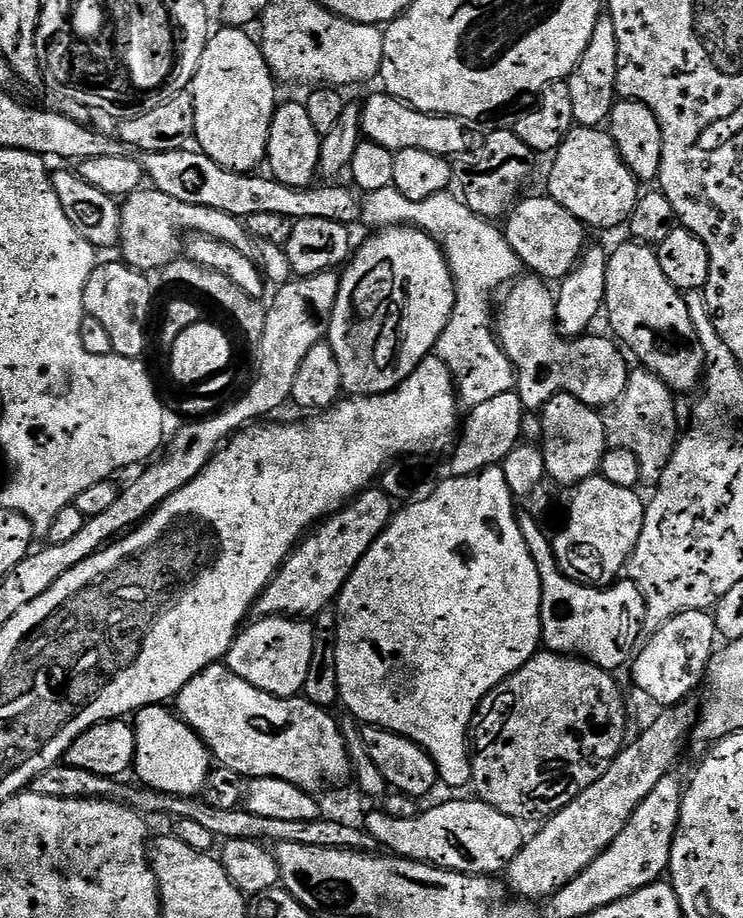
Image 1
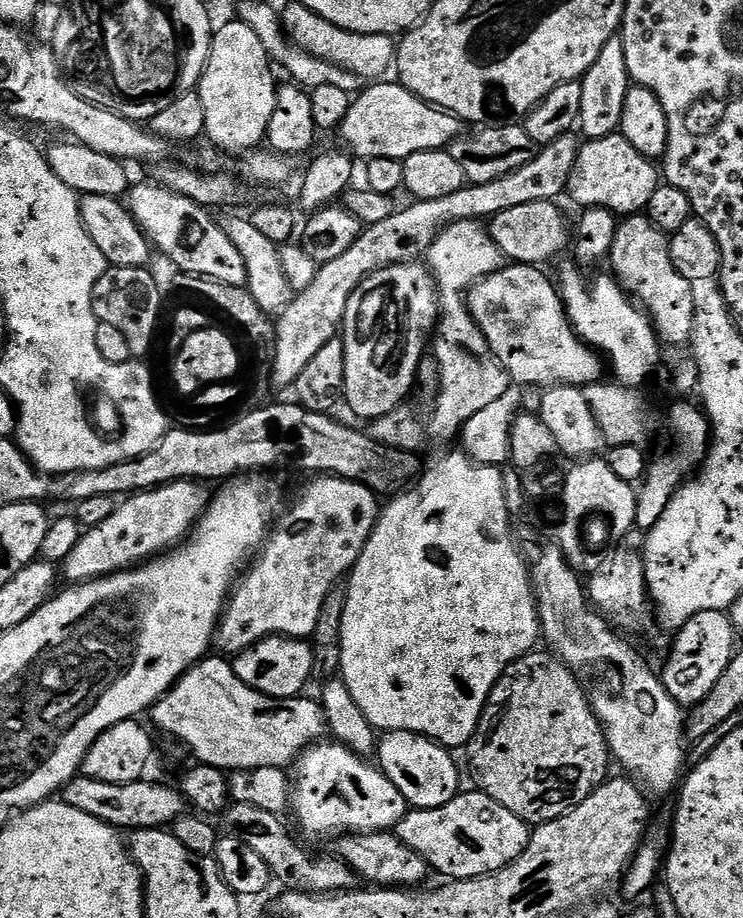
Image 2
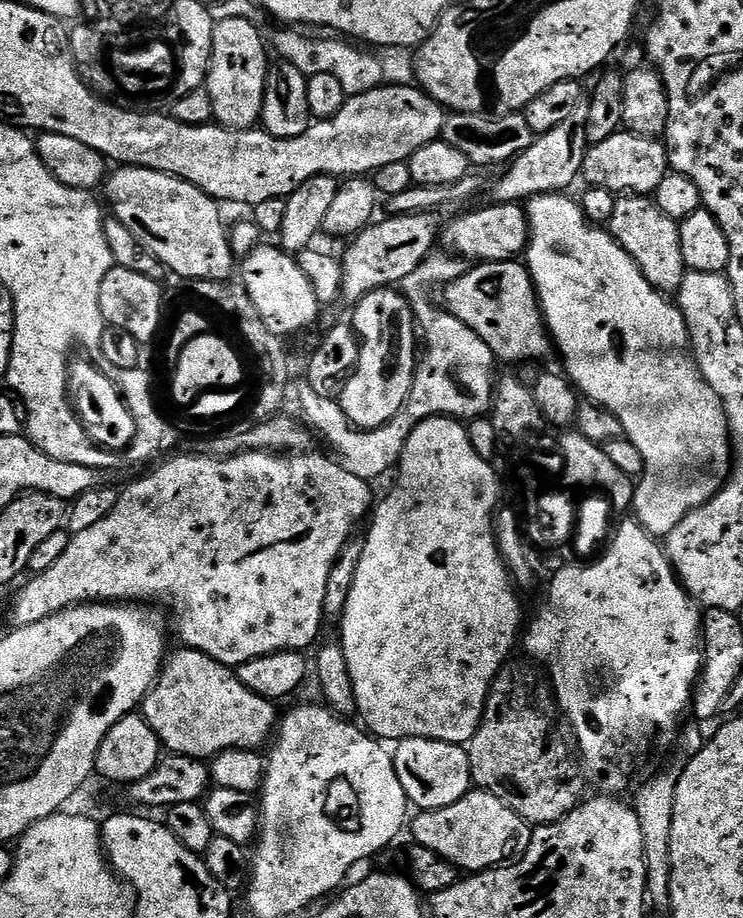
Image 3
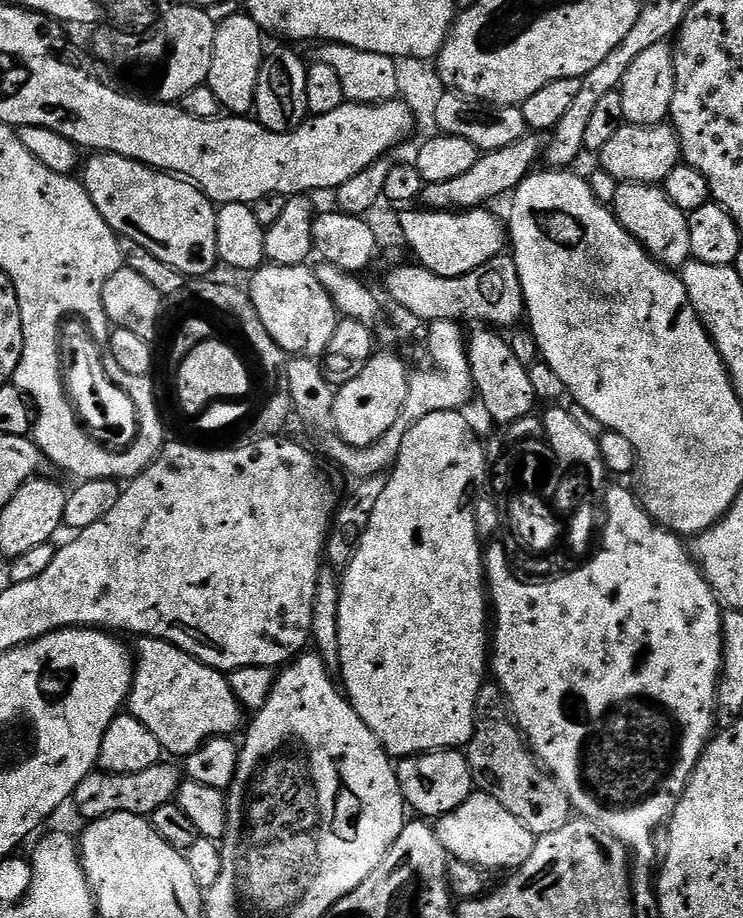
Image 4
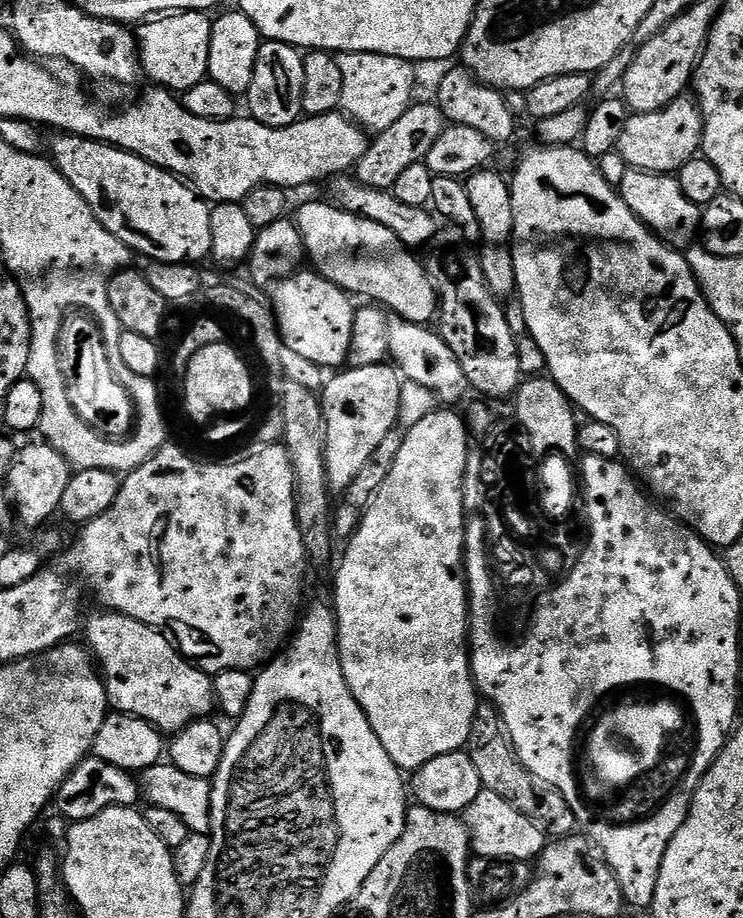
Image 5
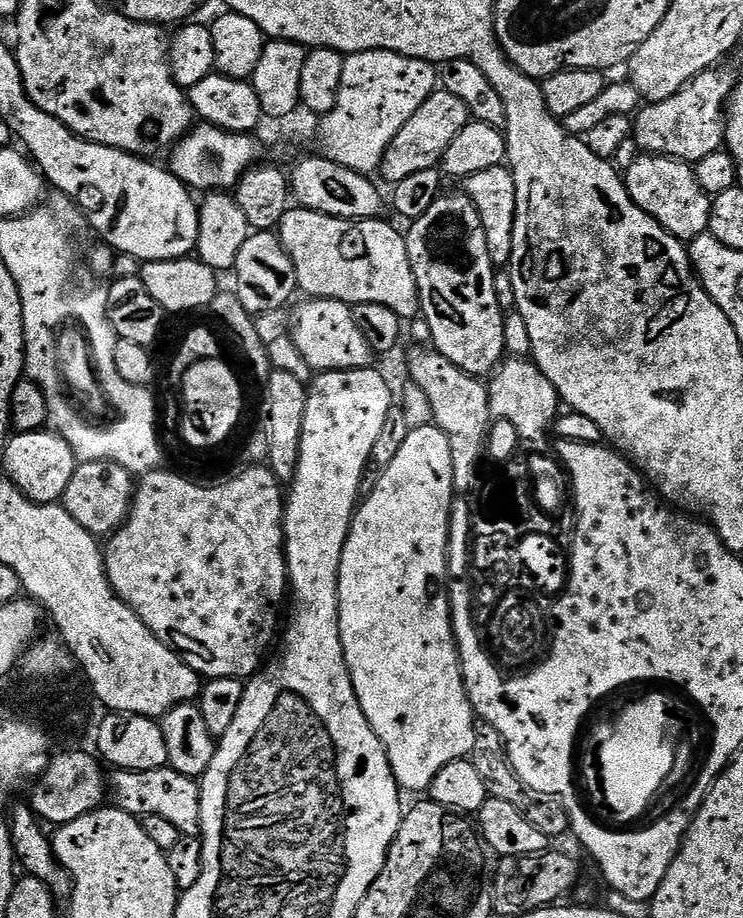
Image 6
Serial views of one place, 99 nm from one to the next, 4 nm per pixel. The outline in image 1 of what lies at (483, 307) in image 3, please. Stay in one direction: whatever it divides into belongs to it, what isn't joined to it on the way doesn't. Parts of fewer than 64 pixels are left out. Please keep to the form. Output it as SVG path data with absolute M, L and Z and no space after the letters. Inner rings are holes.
M535 274L517 279L503 293L504 301L501 304L499 301L498 319L494 324L504 353L516 370L515 391L519 393L525 409L540 410L547 404L550 397L548 364L556 364L560 371L559 387L586 406L603 410L619 404L627 390L629 357L622 351L621 345L607 335L585 334L575 338L561 336L556 327L556 297L553 289L547 287L551 288Z

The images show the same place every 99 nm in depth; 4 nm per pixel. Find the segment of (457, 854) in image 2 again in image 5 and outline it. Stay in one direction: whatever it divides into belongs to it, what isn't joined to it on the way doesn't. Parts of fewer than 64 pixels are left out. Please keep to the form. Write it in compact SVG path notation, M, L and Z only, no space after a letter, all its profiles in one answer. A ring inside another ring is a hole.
M482 790L478 798L470 802L468 809L462 813L462 819L468 828L471 851L492 860L488 862L532 862L544 853L550 843L549 837L534 821L510 806L506 798L487 790Z

